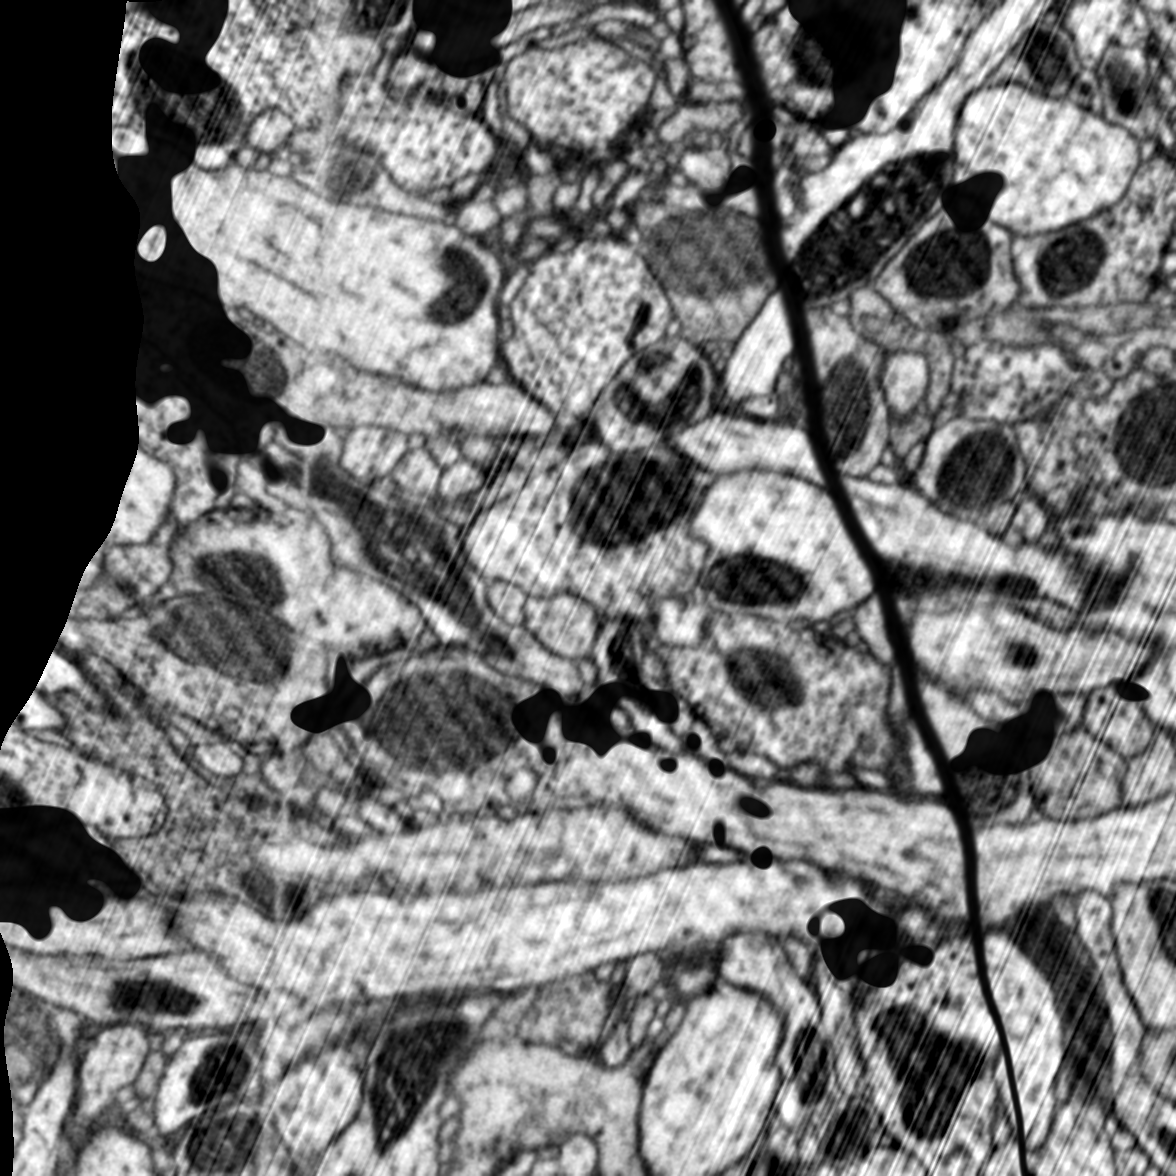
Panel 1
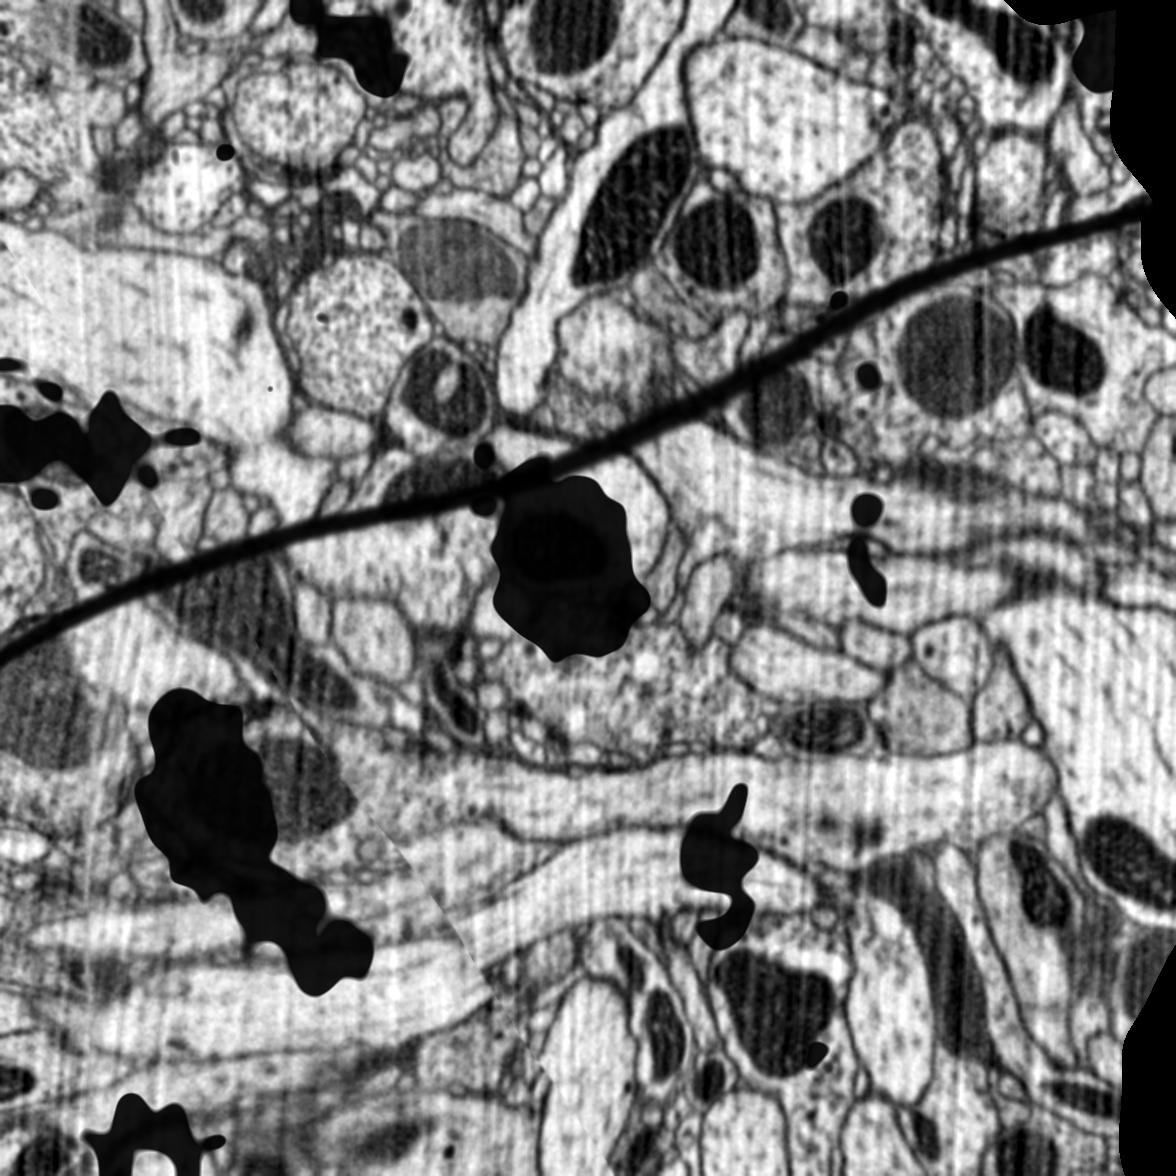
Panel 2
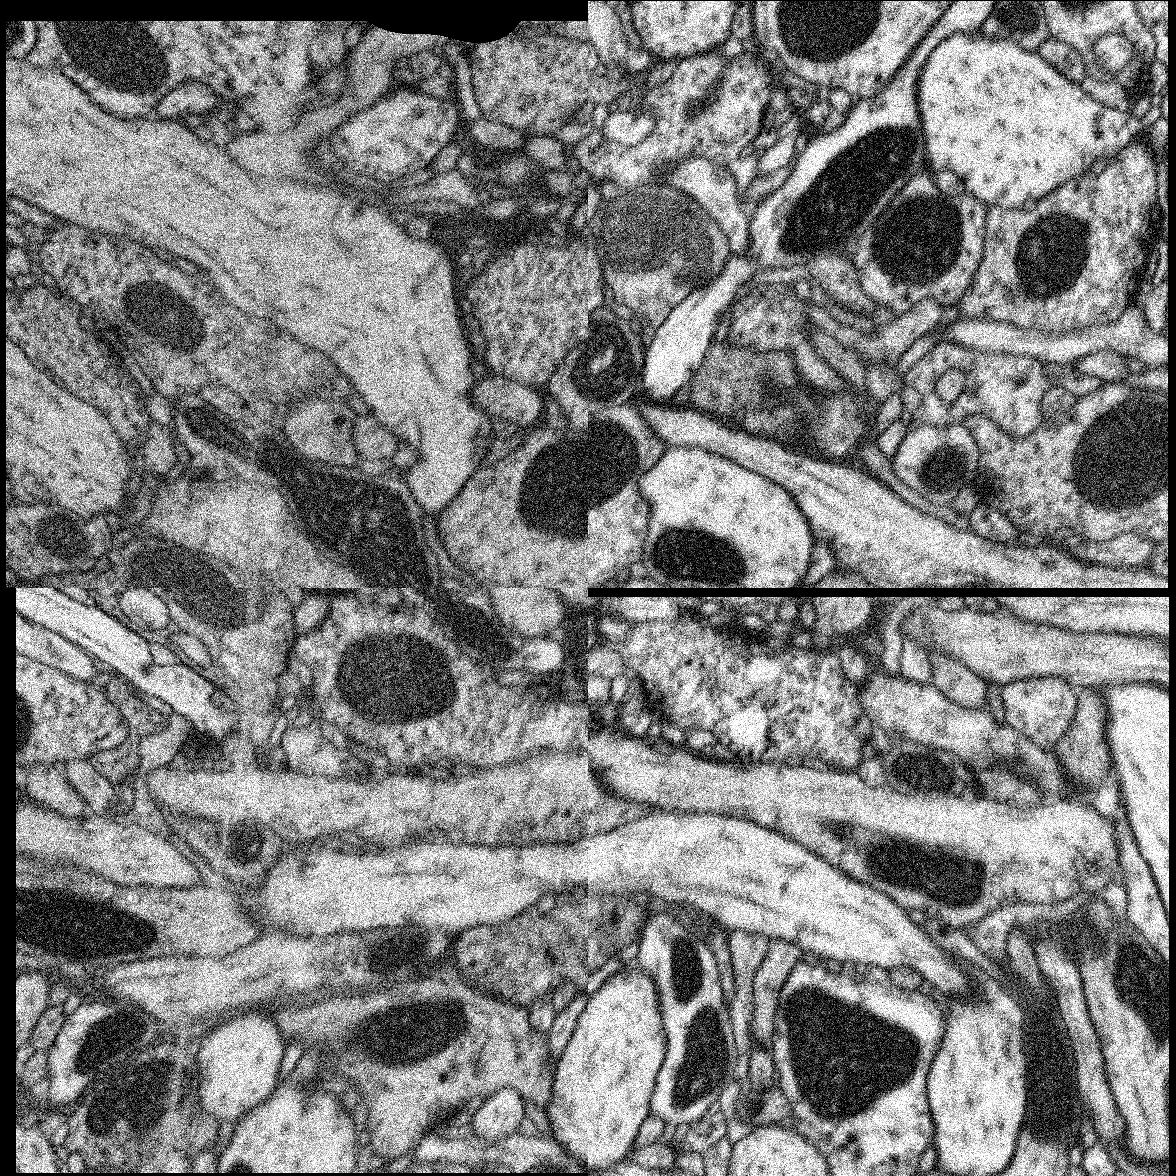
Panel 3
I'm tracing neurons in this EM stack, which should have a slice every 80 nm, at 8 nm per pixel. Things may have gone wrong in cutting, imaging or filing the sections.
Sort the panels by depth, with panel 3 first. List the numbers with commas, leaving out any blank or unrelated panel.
3, 2, 1

